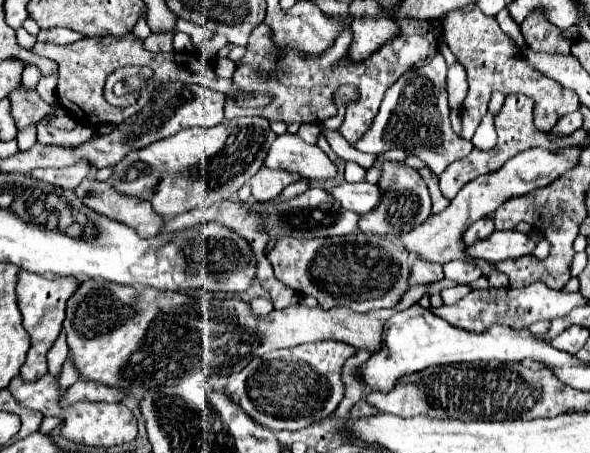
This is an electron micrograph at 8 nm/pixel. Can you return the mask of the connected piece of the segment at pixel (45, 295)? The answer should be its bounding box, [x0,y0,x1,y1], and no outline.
[18,270,78,380]

